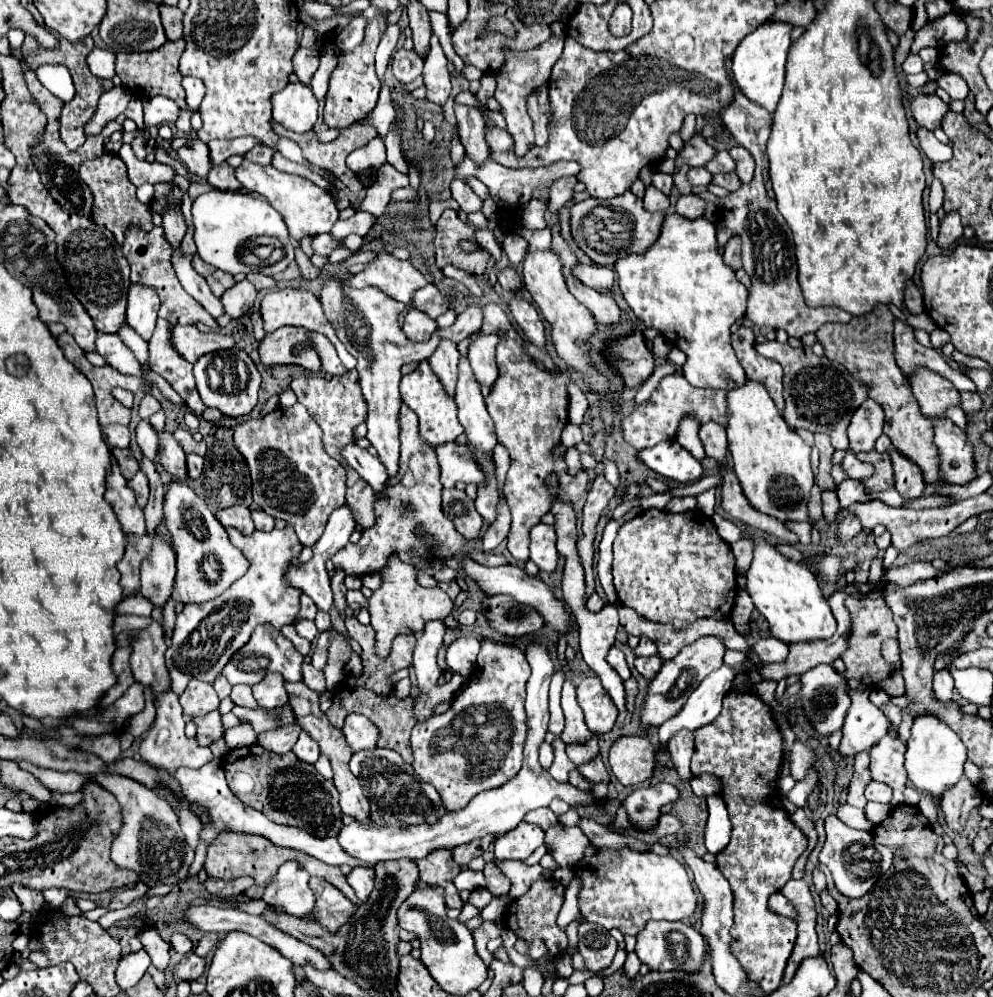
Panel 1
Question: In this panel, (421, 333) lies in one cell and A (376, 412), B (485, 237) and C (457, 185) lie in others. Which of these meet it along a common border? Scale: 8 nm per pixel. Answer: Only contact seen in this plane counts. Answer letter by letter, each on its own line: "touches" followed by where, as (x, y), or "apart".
A: touches (416, 340)
B: apart
C: apart

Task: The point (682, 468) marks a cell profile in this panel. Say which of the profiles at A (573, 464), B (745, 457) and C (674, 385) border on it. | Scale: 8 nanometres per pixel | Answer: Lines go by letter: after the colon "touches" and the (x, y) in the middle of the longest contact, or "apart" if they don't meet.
A: apart
B: apart
C: touches (655, 444)

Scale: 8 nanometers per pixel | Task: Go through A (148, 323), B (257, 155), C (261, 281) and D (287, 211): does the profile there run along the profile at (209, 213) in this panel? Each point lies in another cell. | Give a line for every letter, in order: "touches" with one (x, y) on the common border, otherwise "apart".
A: apart
B: apart
C: touches (259, 272)
D: touches (275, 210)

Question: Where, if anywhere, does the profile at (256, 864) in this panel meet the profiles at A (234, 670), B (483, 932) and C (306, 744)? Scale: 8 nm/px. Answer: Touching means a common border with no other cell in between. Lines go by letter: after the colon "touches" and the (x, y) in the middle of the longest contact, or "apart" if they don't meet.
A: apart
B: apart
C: apart

